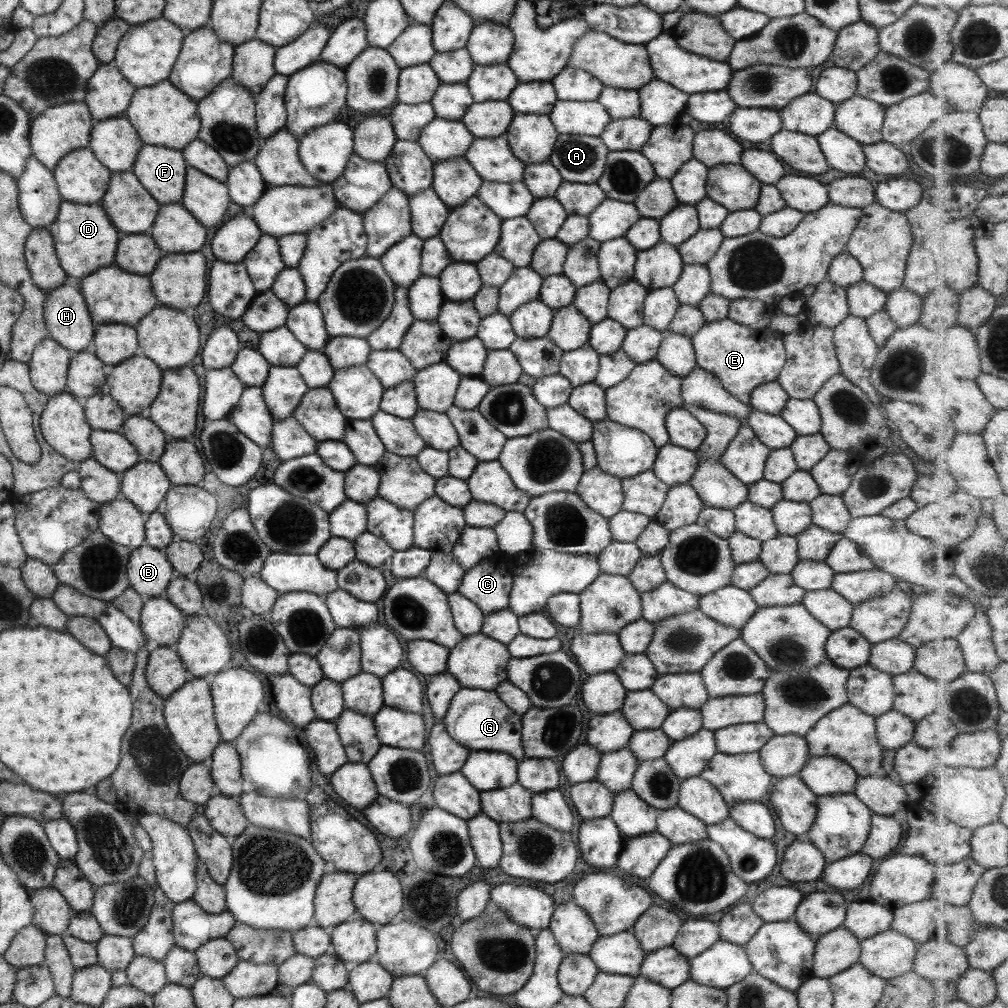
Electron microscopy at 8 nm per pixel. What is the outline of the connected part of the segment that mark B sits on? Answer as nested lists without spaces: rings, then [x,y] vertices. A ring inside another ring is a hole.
[[[142,544],[140,547],[132,549],[125,568],[125,576],[131,589],[144,598],[150,598],[159,597],[167,589],[167,585],[171,581],[171,571],[171,564],[165,559],[162,550]]]

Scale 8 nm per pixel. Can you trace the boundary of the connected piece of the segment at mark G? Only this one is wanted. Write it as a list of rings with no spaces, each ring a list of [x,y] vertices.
[[[460,687],[440,721],[445,725],[447,734],[469,751],[486,751],[488,754],[505,752],[518,762],[524,758],[520,739],[521,719],[491,690]]]

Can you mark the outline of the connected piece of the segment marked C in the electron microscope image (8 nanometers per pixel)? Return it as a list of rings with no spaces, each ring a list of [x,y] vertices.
[[[498,550],[489,560],[479,562],[464,571],[456,592],[475,603],[484,615],[493,611],[507,609],[509,591],[513,581],[513,569],[515,570],[515,560],[517,560],[517,555],[515,558],[506,556]]]

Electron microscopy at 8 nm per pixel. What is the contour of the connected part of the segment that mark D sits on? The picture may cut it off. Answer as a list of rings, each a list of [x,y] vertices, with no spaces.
[[[61,201],[55,221],[48,226],[59,266],[69,280],[80,280],[101,267],[114,264],[117,230],[98,203],[79,204]]]

